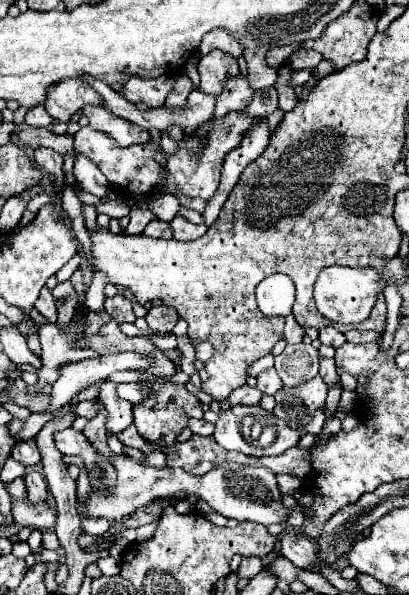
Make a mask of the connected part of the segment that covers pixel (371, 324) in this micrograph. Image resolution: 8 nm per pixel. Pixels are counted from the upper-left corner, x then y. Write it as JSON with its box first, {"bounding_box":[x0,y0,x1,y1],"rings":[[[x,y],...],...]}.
{"bounding_box":[332,295,387,335],"rings":[[[378,295],[377,302],[375,307],[371,311],[371,317],[367,319],[367,321],[363,321],[362,323],[351,324],[351,325],[341,325],[337,323],[332,323],[336,329],[345,333],[345,331],[349,331],[349,329],[357,329],[357,331],[377,331],[379,335],[385,331],[385,323],[387,323],[387,307],[385,307],[385,298],[384,295]]]}

